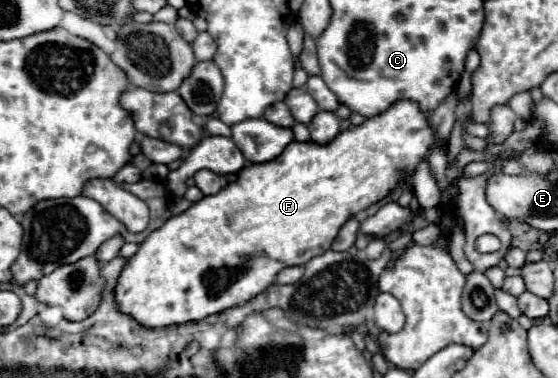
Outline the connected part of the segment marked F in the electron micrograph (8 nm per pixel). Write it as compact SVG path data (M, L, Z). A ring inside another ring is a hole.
M400 99L384 113L368 117L362 125L340 131L326 145L292 141L276 159L242 167L236 181L222 187L216 195L202 197L146 237L118 279L116 301L120 311L132 315L144 327L168 327L200 321L228 307L246 303L272 285L284 267L304 265L308 259L328 251L348 219L378 203L402 181L412 177L418 163L428 157L428 149L434 141L436 135L428 123L428 113L424 113L418 103Z

